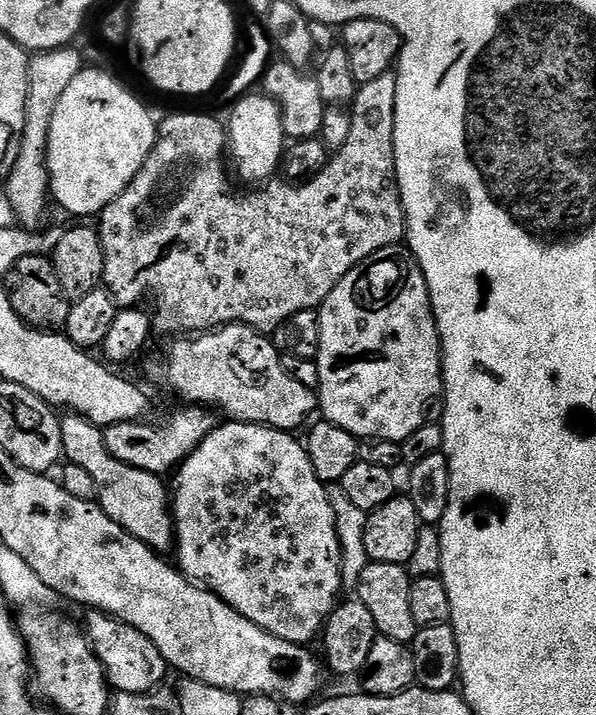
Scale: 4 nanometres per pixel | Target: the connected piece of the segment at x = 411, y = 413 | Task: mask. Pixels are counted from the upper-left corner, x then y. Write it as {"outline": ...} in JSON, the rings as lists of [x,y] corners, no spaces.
{"outline":[[[393,246],[385,248],[383,252],[377,252],[371,260],[363,260],[361,264],[354,266],[354,270],[350,270],[350,274],[346,274],[346,278],[342,278],[342,282],[338,282],[338,286],[334,286],[334,290],[324,299],[318,311],[322,342],[315,362],[320,375],[318,408],[321,413],[324,411],[322,413],[323,419],[328,420],[334,426],[342,426],[342,430],[346,430],[360,440],[382,438],[383,440],[395,440],[397,442],[410,438],[410,434],[414,434],[414,430],[418,430],[423,424],[441,419],[441,397],[444,395],[444,355],[440,352],[440,335],[438,334],[436,319],[432,313],[432,303],[426,286],[426,278],[422,274],[420,264],[412,257],[411,252],[403,247]]]}

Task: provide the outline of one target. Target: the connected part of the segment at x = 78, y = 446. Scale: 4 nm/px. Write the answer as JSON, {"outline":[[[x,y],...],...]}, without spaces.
{"outline":[[[65,415],[60,421],[60,429],[67,463],[82,466],[82,470],[87,470],[90,478],[94,478],[100,509],[153,552],[171,553],[174,548],[174,521],[170,511],[169,485],[167,488],[157,473],[138,470],[126,462],[115,460],[106,450],[103,431],[86,417]]]}

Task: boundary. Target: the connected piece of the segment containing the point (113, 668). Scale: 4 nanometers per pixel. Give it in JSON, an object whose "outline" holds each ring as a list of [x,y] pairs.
{"outline":[[[92,610],[87,615],[88,642],[102,662],[109,685],[116,692],[126,694],[146,694],[157,691],[163,685],[160,683],[170,675],[169,666],[162,658],[158,646],[154,646],[154,642],[150,642],[150,638],[146,638],[146,634],[142,634],[134,626],[124,624],[104,612]]]}

